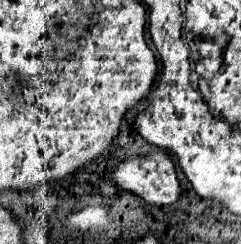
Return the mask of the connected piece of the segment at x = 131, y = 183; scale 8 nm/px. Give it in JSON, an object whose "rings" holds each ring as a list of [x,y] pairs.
{"rings":[[[162,150],[158,152],[150,152],[146,156],[132,156],[124,162],[120,162],[116,168],[112,168],[112,182],[126,192],[134,192],[138,196],[142,196],[148,204],[156,204],[156,206],[170,206],[180,198],[180,180],[176,176],[176,166],[170,160],[170,156]]]}

